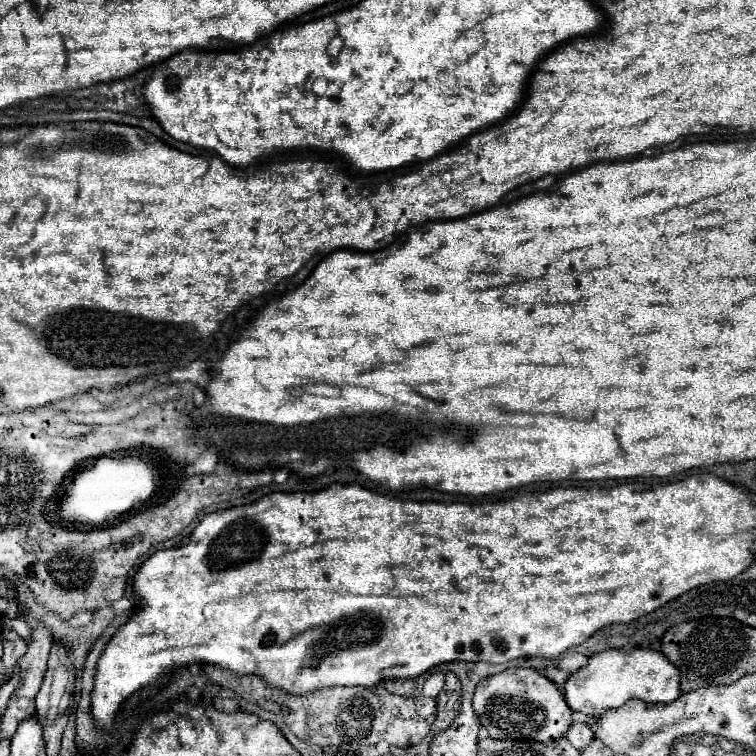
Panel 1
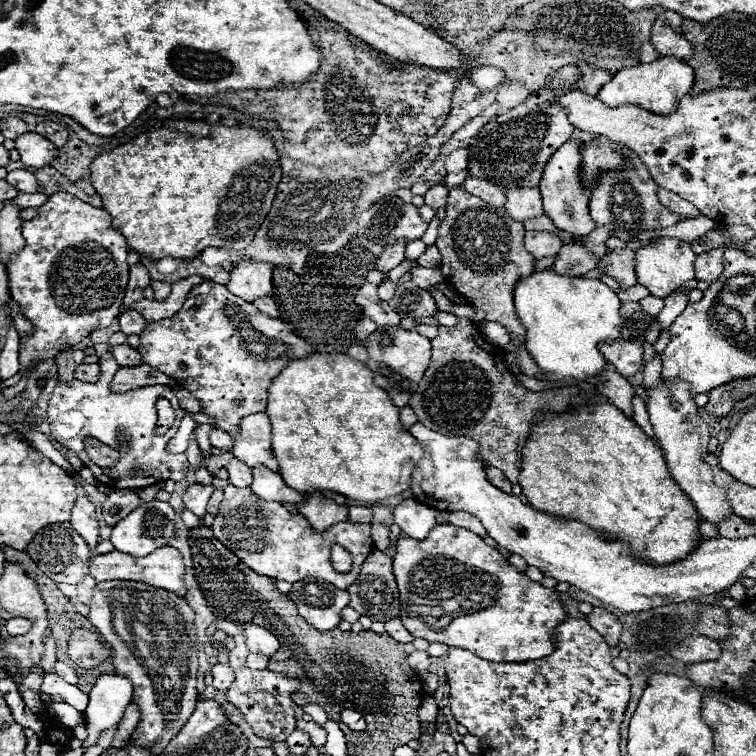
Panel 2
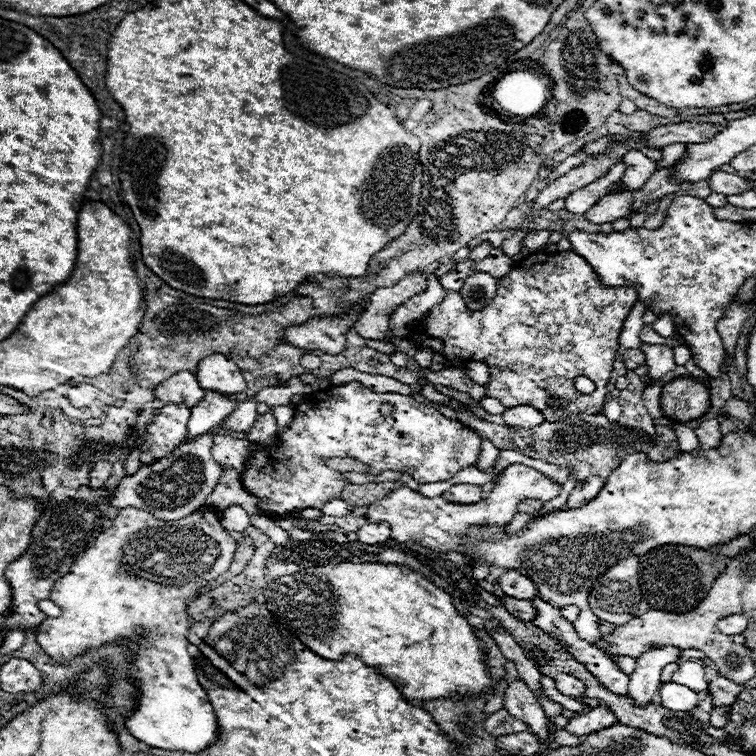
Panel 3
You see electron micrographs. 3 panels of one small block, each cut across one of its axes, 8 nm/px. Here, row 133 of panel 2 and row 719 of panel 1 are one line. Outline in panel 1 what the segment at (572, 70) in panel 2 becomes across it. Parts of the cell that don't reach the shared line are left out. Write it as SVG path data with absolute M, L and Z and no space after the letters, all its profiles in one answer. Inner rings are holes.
M508 668L484 678L474 692L472 706L490 738L554 742L566 736L572 724L572 710L566 706L562 690L532 668Z

